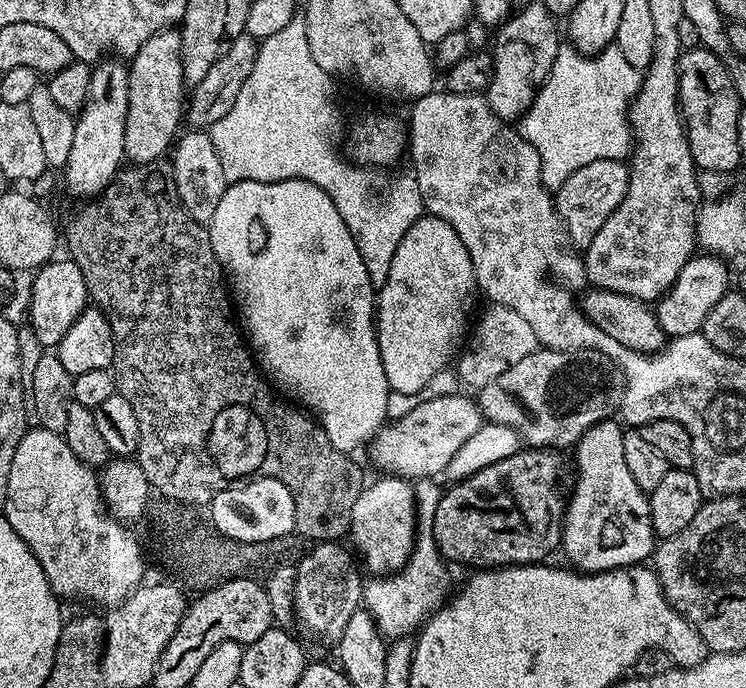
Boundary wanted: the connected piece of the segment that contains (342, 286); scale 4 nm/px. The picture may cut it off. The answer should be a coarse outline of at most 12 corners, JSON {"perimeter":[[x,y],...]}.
{"perimeter":[[305,180],[207,225],[271,387],[349,454],[389,419],[374,289]]}

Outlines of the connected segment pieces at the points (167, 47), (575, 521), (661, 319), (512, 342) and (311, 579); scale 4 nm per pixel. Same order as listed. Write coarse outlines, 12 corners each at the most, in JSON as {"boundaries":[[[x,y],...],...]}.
{"boundaries":[[[179,31],[128,64],[124,155],[161,159],[186,116]],[[603,420],[574,446],[562,552],[582,572],[653,555],[649,493]],[[696,254],[655,301],[665,337],[700,332],[730,290],[723,259]],[[489,303],[454,364],[479,390],[537,351],[530,322]],[[337,541],[296,564],[297,623],[337,643],[364,578]]]}

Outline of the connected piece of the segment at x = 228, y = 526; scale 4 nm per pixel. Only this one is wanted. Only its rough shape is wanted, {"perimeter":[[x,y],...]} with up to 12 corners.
{"perimeter":[[265,476],[213,498],[211,527],[226,539],[290,536],[294,498]]}

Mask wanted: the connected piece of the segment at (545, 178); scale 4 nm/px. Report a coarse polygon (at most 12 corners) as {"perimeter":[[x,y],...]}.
{"perimeter":[[561,46],[522,117],[555,190],[633,151],[641,69]]}

